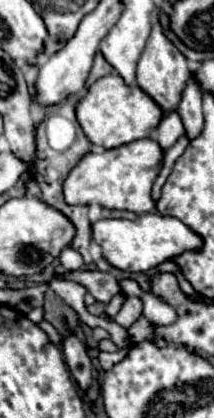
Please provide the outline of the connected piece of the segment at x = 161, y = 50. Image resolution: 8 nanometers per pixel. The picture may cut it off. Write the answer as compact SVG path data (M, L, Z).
M154 25L152 35L146 43L146 49L138 61L138 69L136 69L138 87L144 89L144 93L148 93L162 107L162 111L168 115L170 111L174 111L178 107L184 85L188 83L188 77L192 77L192 73L190 73L186 57L166 39L166 35L162 33L162 27Z

